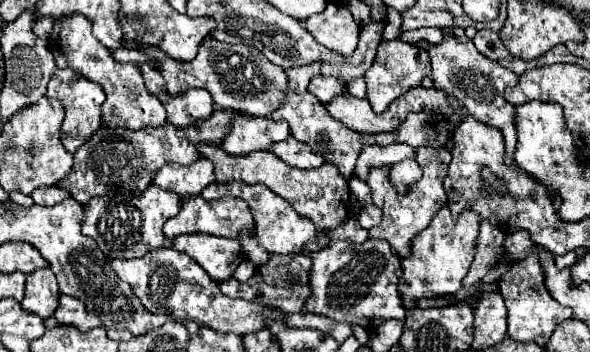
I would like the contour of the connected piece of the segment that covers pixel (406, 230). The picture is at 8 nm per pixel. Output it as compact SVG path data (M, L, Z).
M419 147L419 149L415 149L415 161L419 163L423 177L419 179L419 183L415 183L415 187L411 187L411 191L407 195L395 193L395 189L387 181L387 167L371 171L371 175L367 179L367 183L371 187L371 199L383 211L381 223L369 229L369 237L371 239L385 239L399 257L411 255L413 237L419 235L419 231L423 231L427 227L427 223L431 223L435 211L439 207L443 207L443 203L447 201L447 195L443 189L443 179L447 177L451 153L445 147L439 147L439 149Z

